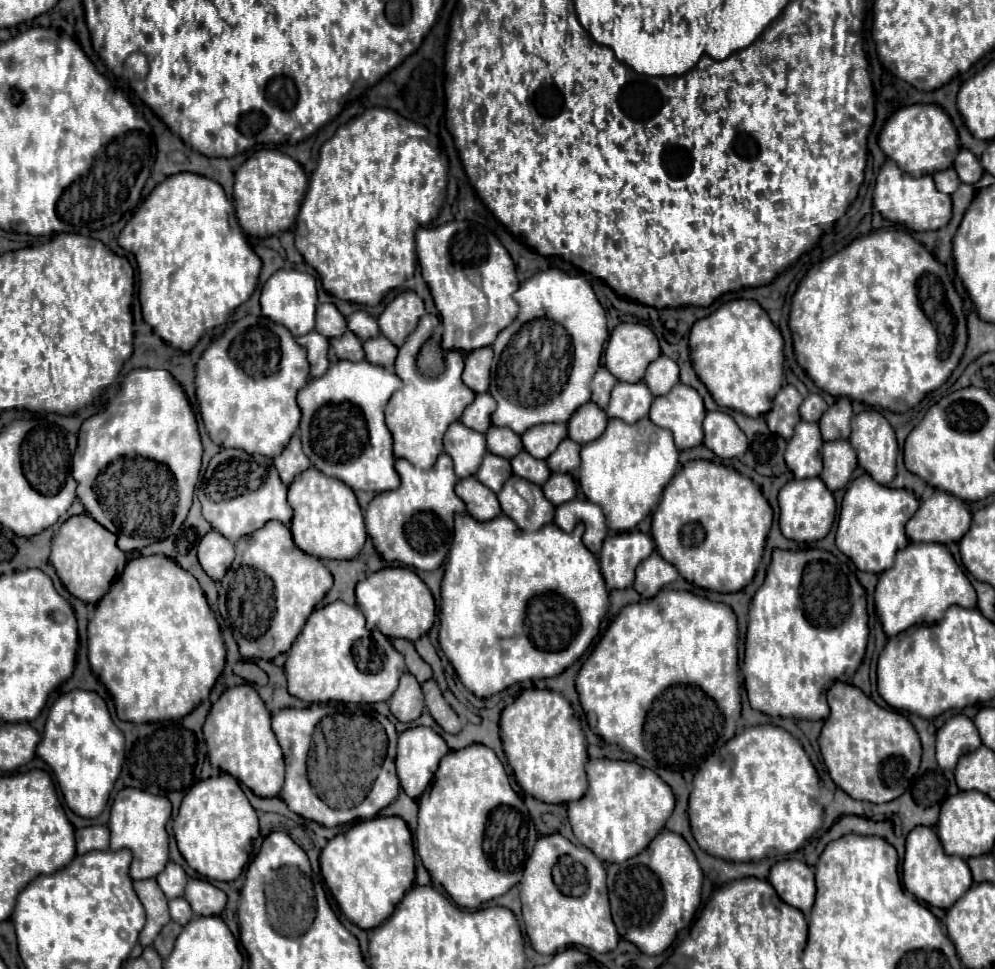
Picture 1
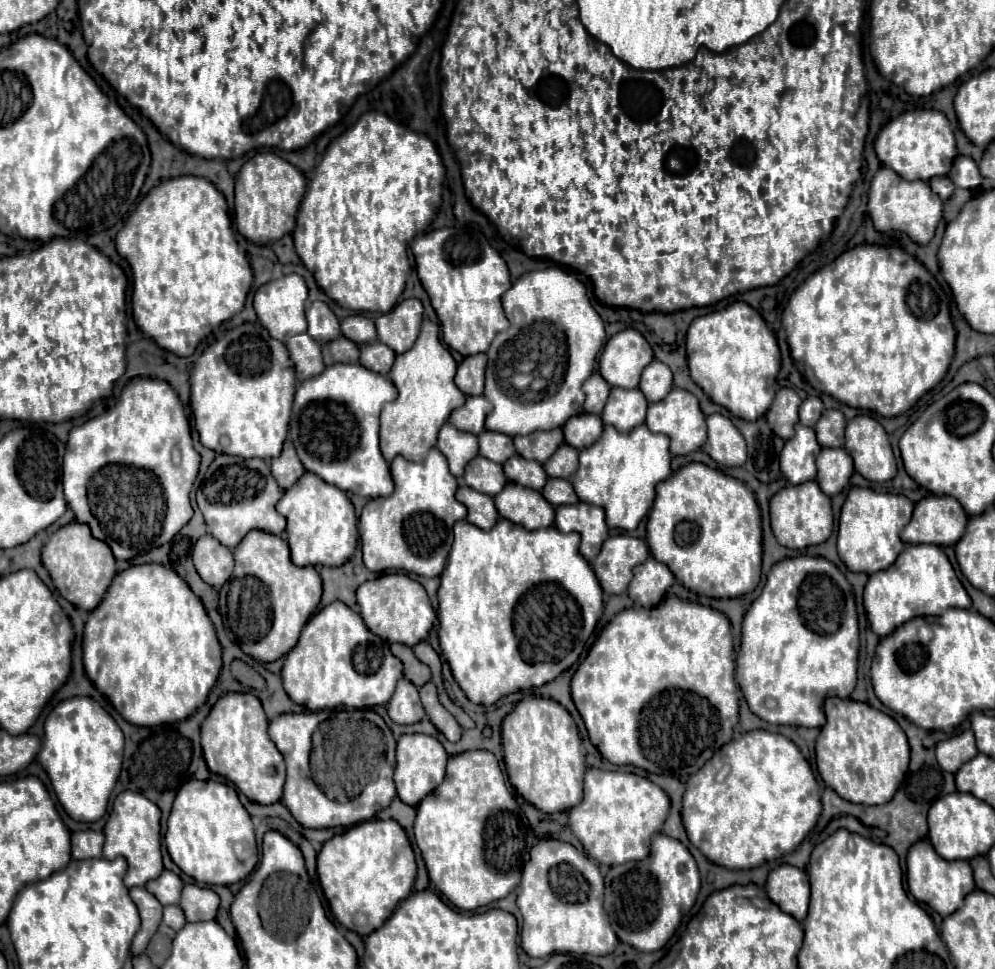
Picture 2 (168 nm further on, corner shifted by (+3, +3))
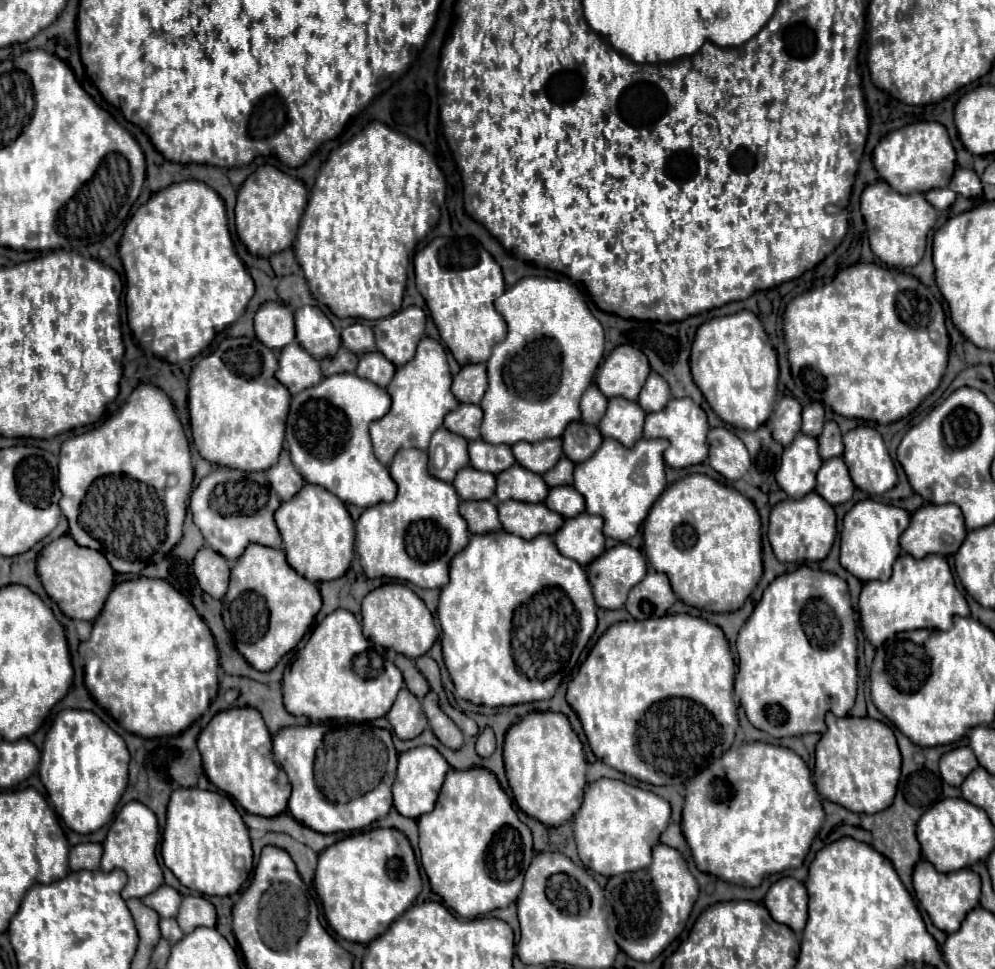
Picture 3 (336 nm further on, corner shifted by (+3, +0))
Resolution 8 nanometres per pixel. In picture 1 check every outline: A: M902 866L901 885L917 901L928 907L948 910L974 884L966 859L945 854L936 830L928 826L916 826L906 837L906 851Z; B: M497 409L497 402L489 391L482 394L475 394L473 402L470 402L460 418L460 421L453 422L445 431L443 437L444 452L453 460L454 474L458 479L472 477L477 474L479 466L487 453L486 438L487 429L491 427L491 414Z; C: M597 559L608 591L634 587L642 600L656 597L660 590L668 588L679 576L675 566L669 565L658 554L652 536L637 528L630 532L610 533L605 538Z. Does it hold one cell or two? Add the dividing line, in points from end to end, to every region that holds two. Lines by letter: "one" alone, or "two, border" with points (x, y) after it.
A: one
B: two, border (459, 421), (471, 429), (483, 434)
C: two, border (655, 551), (636, 566), (632, 586)

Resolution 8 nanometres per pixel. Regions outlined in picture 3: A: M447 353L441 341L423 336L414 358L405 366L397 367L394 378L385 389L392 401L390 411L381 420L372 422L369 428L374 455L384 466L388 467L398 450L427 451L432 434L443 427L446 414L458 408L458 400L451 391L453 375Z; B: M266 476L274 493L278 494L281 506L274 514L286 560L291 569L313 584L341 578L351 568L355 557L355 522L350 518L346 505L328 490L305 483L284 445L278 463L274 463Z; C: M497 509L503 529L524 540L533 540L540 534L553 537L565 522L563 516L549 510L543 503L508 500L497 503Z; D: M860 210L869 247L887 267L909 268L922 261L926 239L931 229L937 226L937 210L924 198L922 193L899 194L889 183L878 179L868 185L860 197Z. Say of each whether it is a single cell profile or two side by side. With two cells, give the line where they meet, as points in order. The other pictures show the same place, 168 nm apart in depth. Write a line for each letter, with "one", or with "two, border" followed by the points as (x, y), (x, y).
A: one
B: two, border (305, 483), (289, 499), (281, 501)
C: one
D: one

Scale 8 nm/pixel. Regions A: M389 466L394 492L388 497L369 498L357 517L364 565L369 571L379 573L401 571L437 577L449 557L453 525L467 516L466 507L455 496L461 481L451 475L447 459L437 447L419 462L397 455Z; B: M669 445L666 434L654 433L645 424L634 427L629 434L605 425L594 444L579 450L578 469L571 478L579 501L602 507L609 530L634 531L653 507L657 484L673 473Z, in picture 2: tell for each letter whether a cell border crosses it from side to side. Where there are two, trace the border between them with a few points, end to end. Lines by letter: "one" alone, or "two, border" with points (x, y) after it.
A: one
B: one

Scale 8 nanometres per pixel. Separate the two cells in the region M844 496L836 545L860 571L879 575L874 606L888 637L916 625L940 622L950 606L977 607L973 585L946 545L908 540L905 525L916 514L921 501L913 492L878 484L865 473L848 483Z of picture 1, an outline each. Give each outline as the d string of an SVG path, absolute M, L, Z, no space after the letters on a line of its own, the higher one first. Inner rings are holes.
M866 473L848 483L844 496L836 531L837 548L847 558L850 558L860 571L881 575L884 570L893 567L897 551L904 550L910 544L905 533L905 525L916 514L921 500L909 490L878 484Z
M912 542L897 551L893 567L884 570L875 585L874 606L888 637L916 625L940 622L950 606L977 607L973 585L953 558L946 545L938 543Z

